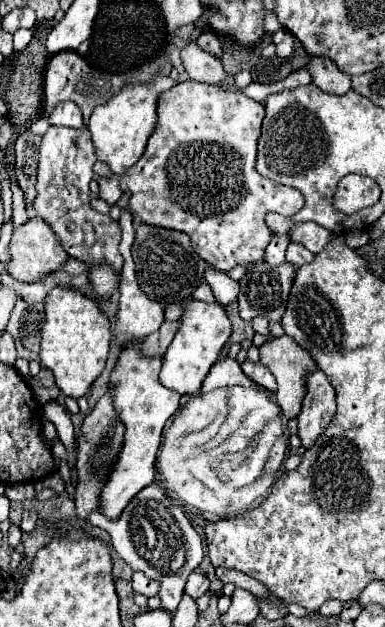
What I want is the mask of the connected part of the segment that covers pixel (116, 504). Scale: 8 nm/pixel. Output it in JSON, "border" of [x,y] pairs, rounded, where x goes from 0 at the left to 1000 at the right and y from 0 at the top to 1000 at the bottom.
{"border":[[[348,545],[343,552],[327,552],[301,584],[286,596],[286,625],[291,625],[291,644],[301,651],[301,663],[317,670],[327,689],[317,705],[317,721],[306,724],[306,734],[296,737],[296,746],[260,785],[260,817],[275,826],[306,829],[327,804],[384,772],[400,769],[400,734],[421,699],[421,683],[431,670],[462,654],[468,648],[468,628],[452,622],[426,619],[410,609],[410,593],[421,584],[421,568],[374,568],[364,545]]]}

